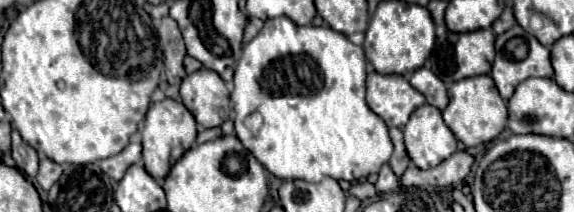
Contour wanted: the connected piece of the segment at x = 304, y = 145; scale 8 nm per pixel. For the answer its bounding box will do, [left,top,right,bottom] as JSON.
[231,16,393,182]

